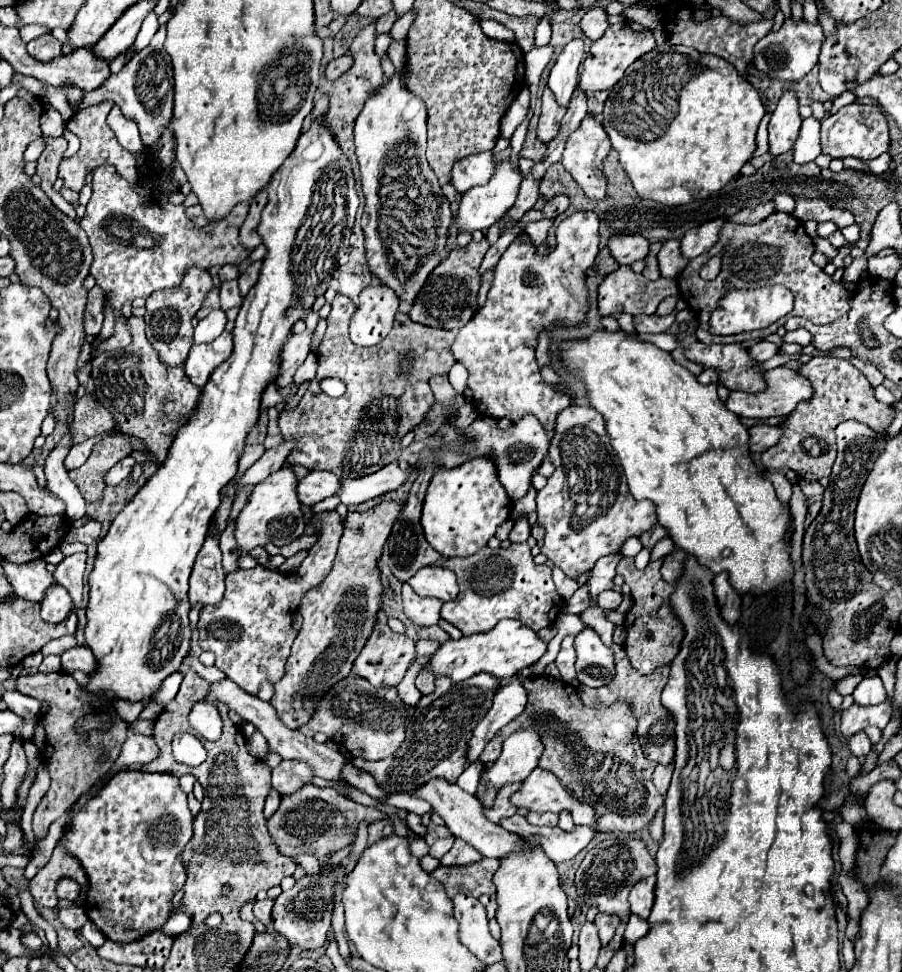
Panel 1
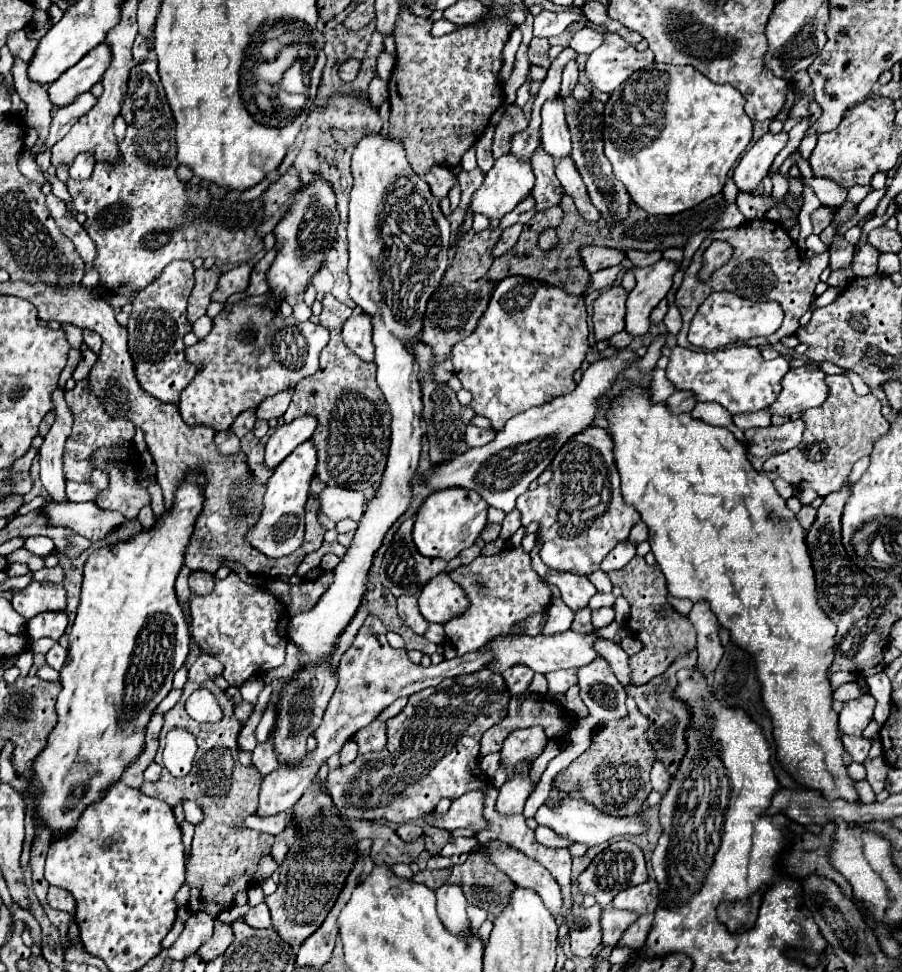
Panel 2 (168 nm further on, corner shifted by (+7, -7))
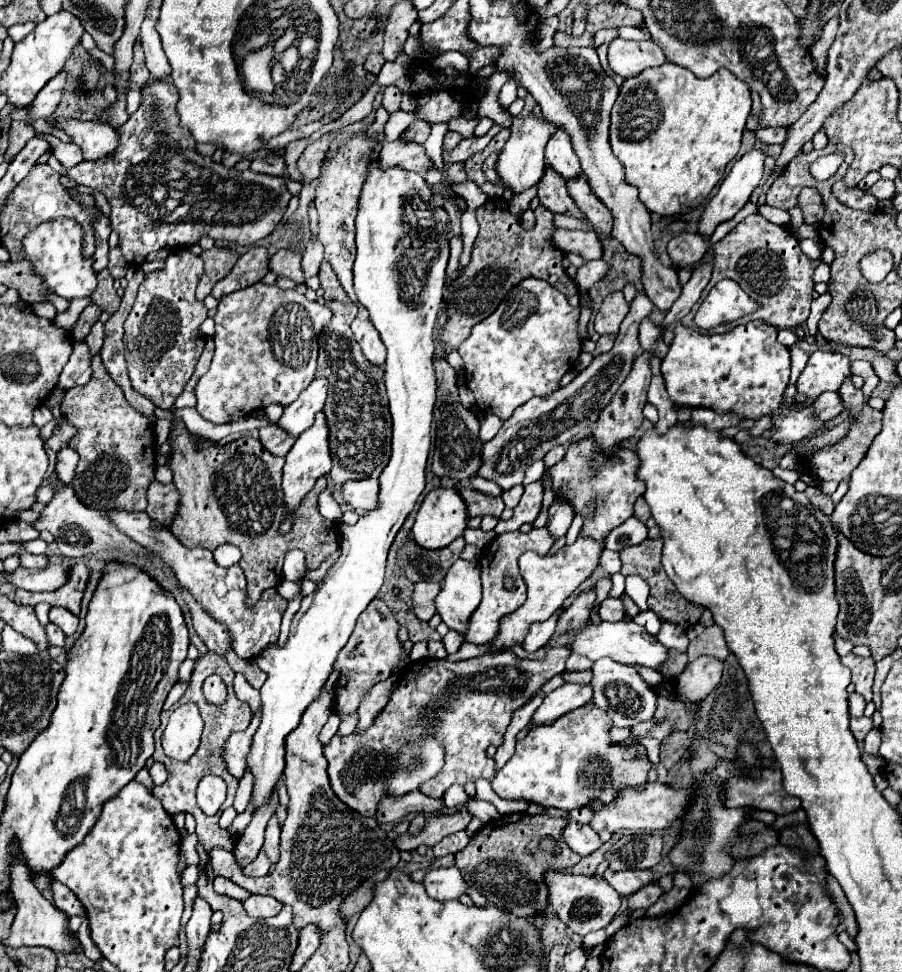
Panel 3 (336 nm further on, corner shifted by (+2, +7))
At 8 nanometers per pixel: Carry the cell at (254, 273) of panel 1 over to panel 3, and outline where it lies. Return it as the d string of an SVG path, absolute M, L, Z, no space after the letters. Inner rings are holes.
M279 250L275 256L271 256L269 270L277 272L279 276L293 278L299 284L305 282L305 276L303 276L303 270L301 270L301 256L293 250Z

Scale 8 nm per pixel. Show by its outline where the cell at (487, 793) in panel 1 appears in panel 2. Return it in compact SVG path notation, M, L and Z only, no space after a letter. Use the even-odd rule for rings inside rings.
M472 790L456 798L442 818L430 818L430 814L424 816L424 820L436 828L454 830L454 828L472 828L476 834L480 830L488 828L488 820L484 818L484 802L486 802L486 790Z

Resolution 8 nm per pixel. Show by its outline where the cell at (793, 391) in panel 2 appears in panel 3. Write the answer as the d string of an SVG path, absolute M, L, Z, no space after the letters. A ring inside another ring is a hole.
M817 350L809 356L807 368L797 380L797 392L803 392L813 400L827 390L839 390L847 378L851 378L849 356Z

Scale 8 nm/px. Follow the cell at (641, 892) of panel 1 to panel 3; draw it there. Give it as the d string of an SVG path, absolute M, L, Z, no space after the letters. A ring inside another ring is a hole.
M607 868L605 874L603 874L603 878L621 896L631 896L633 892L637 892L645 884L651 884L653 882L653 874L649 870L623 870L623 872L615 872L615 870Z

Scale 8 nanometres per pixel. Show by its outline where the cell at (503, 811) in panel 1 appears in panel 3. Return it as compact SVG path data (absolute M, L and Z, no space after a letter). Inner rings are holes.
M593 700L581 708L575 708L555 720L553 724L543 724L531 728L531 732L517 742L517 750L513 758L495 774L491 780L491 786L497 796L507 800L529 800L541 806L561 808L561 810L573 810L581 806L589 806L593 802L613 802L621 796L625 788L645 788L647 774L651 770L651 762L647 758L647 752L641 744L615 744L609 738L609 730L613 728L613 722L601 708L593 704Z

